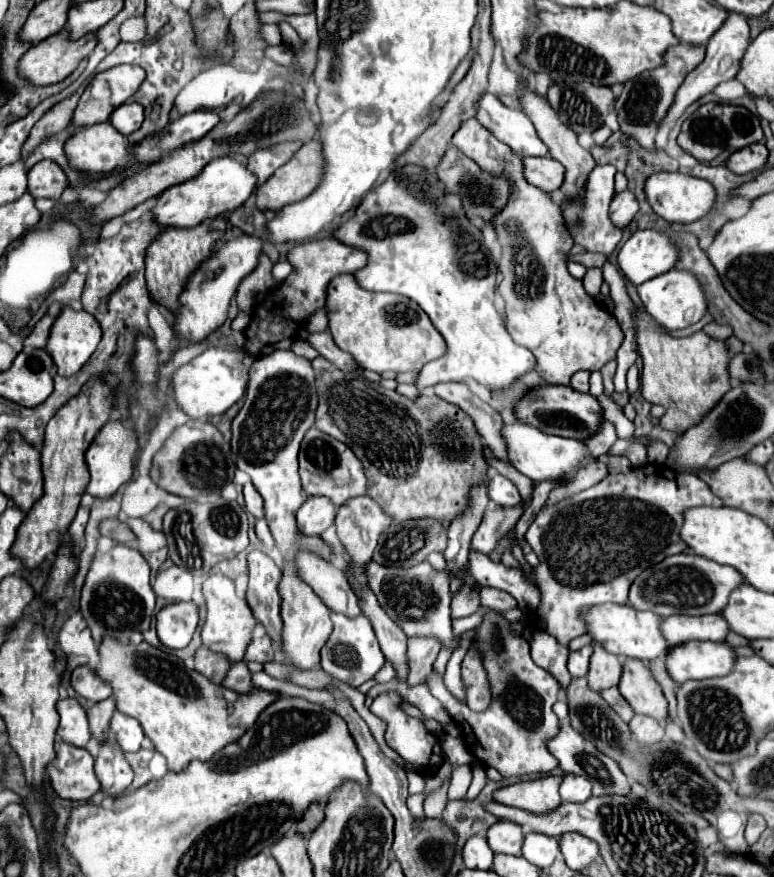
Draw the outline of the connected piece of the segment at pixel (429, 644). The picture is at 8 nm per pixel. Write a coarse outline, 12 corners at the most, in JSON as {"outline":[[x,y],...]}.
{"outline":[[408,639],[410,687],[432,673],[440,641]]}

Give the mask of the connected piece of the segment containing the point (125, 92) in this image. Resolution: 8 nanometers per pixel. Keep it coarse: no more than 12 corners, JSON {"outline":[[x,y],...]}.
{"outline":[[118,65],[94,75],[72,125],[106,123],[138,91],[144,69]]}

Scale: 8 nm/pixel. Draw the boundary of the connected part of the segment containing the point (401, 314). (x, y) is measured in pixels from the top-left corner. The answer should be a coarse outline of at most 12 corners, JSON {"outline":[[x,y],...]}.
{"outline":[[328,285],[334,343],[368,371],[420,371],[446,351],[418,303]]}

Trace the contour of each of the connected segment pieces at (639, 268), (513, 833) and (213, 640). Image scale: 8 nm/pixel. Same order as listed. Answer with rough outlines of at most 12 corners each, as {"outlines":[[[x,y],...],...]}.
{"outlines":[[[656,229],[636,231],[618,251],[632,285],[670,271],[678,251]],[[498,821],[486,833],[494,853],[520,855],[522,827]],[[232,579],[204,581],[202,645],[242,661],[256,625]]]}

